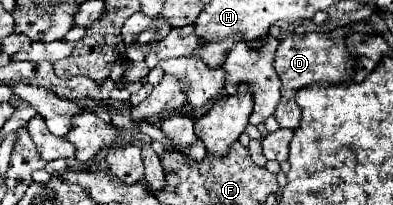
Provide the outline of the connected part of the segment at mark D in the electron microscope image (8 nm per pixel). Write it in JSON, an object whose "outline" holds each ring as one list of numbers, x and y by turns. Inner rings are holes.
{"outline":[[339,26,329,34,305,34,305,36,287,36,285,40,281,40,277,52,275,52,275,72,281,78,281,102,275,110,275,118,279,122,281,128,289,128,295,130,299,126,301,120,301,110,295,104,295,92,303,86,327,80,327,82,347,82,353,78,353,68,355,68,355,60,353,56,347,52,345,48,345,34,347,34,349,26]]}

